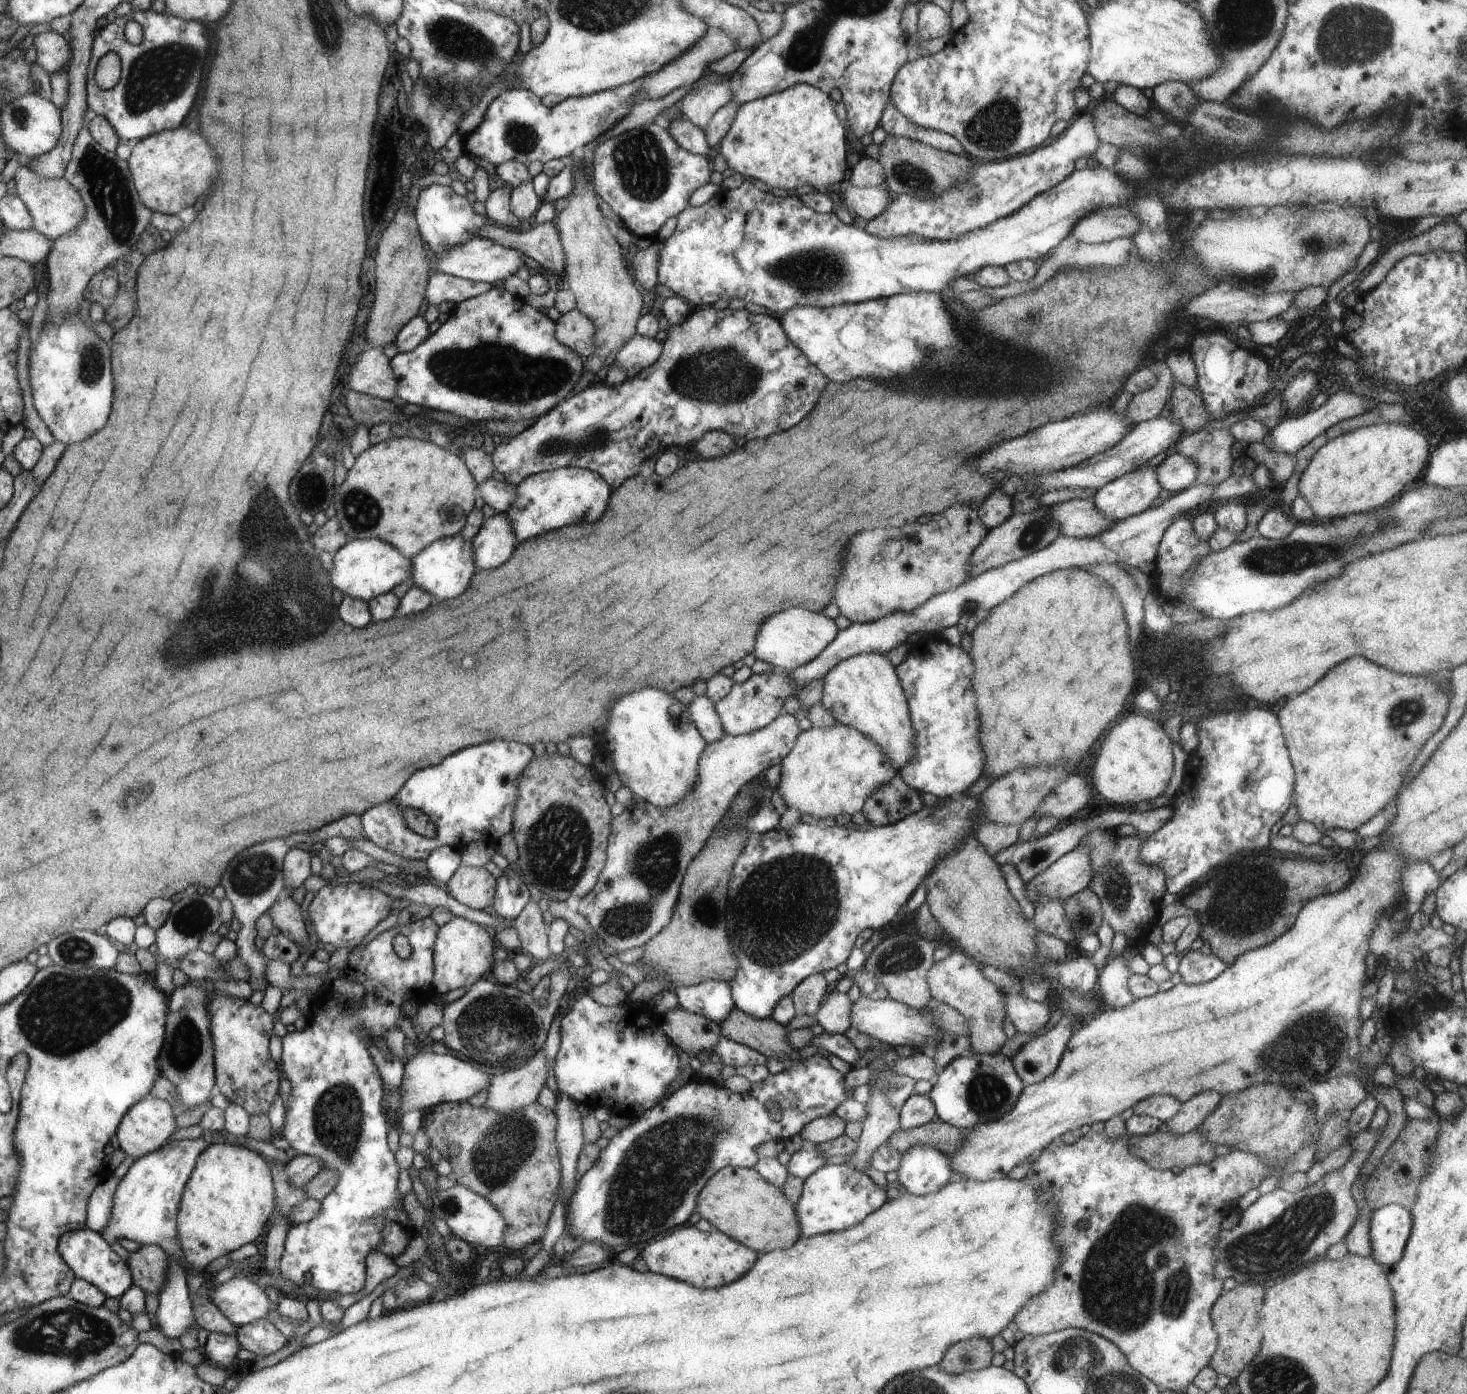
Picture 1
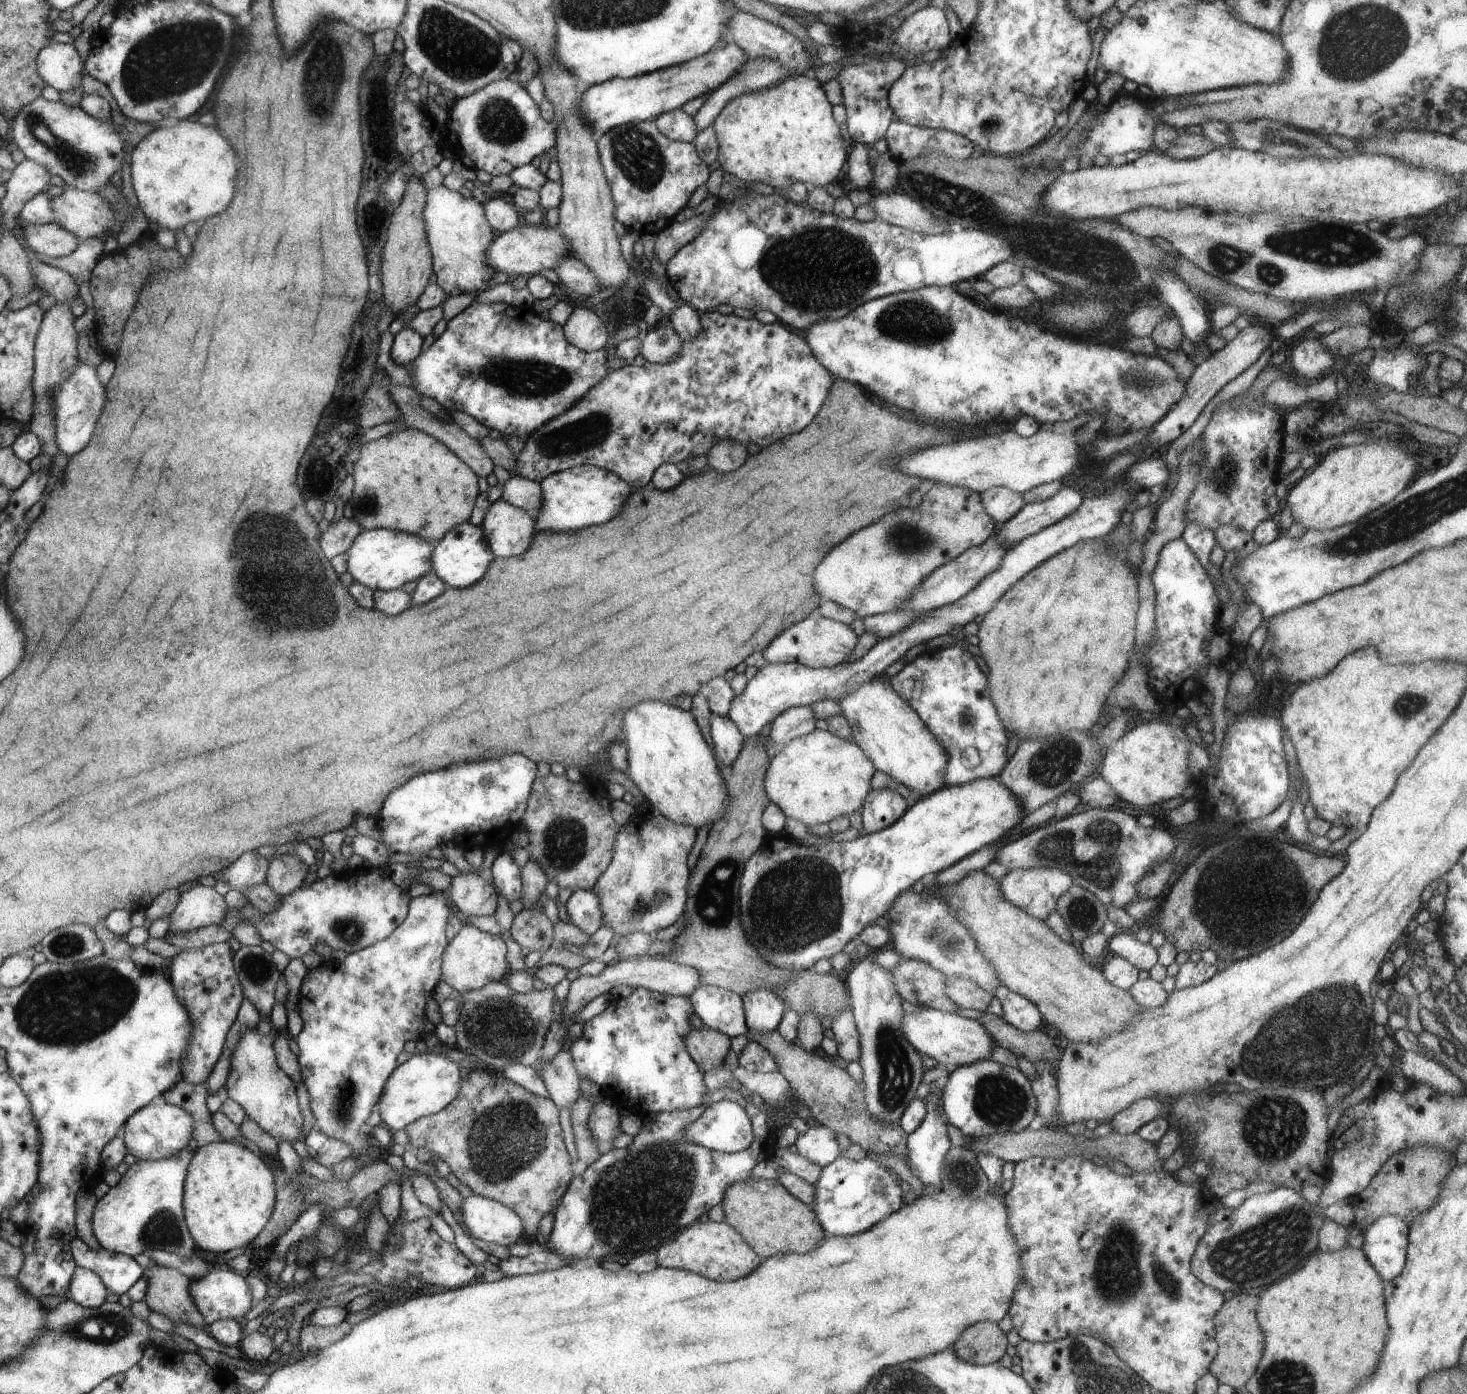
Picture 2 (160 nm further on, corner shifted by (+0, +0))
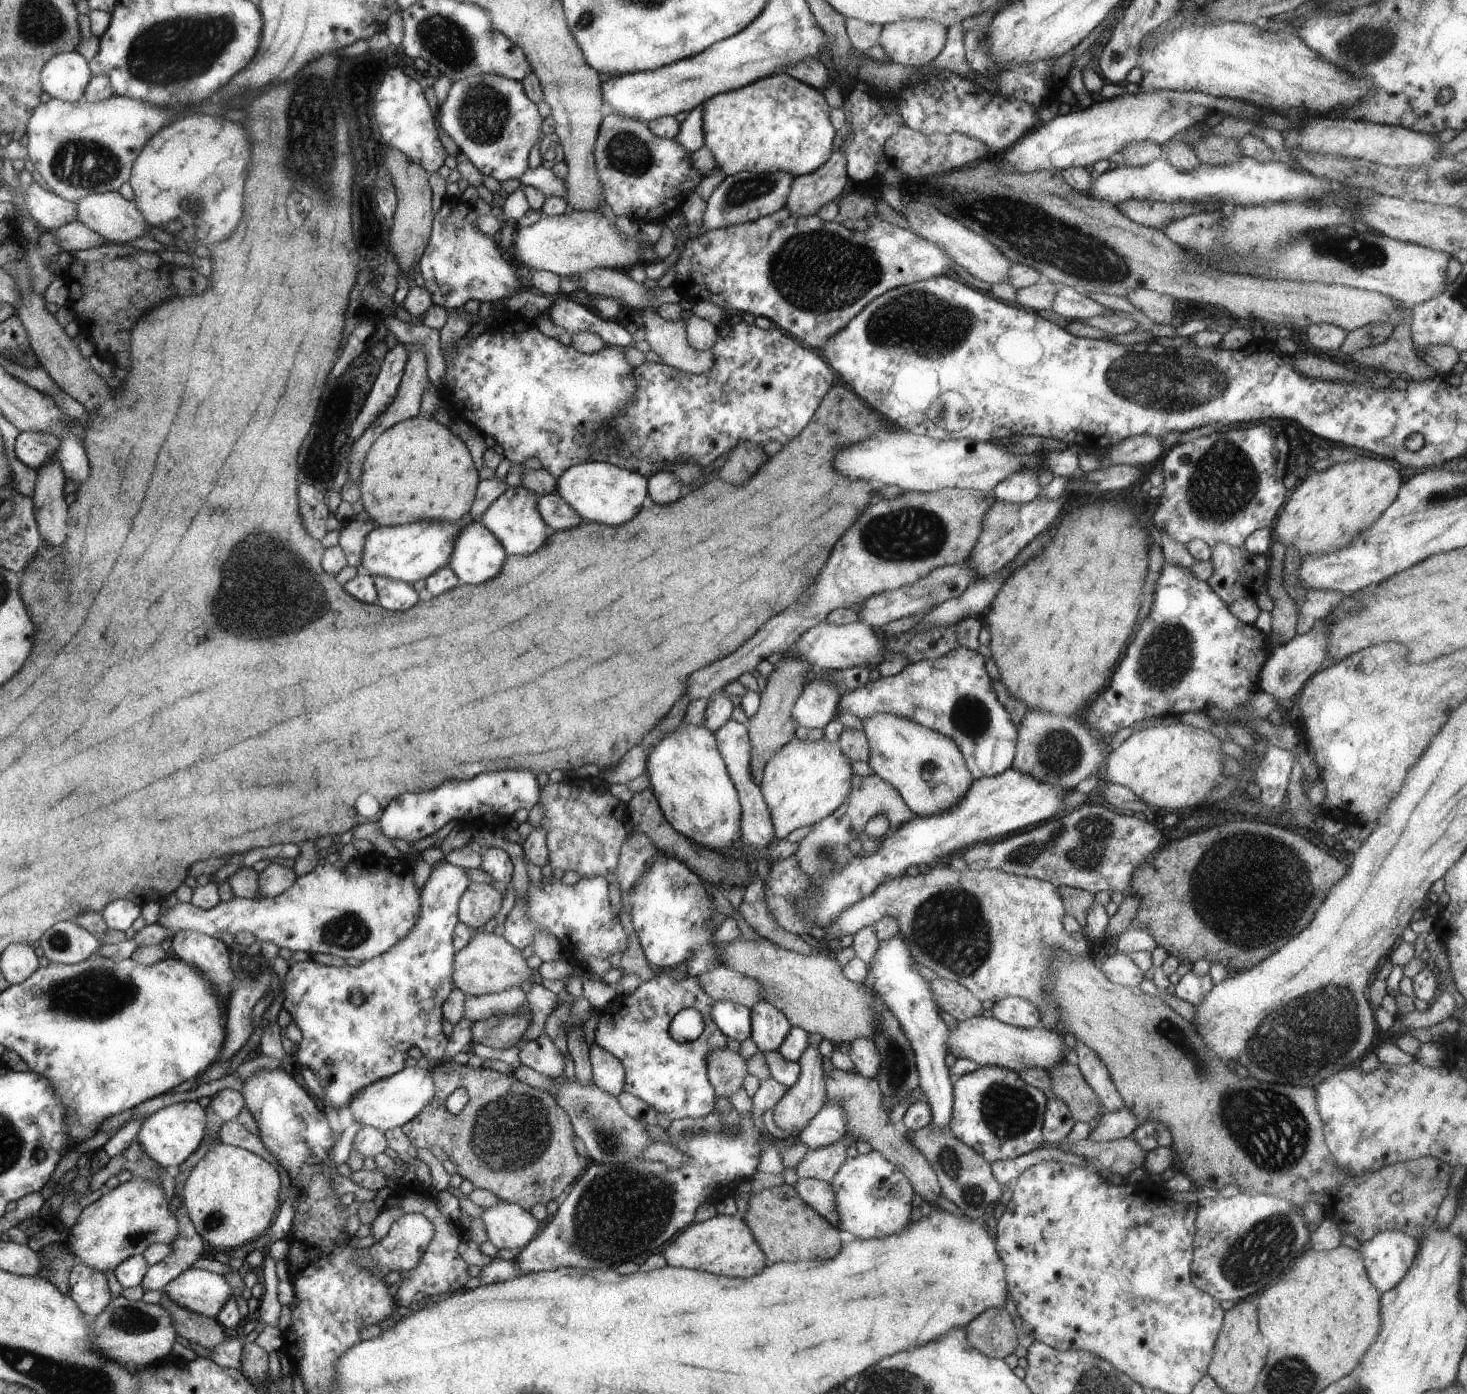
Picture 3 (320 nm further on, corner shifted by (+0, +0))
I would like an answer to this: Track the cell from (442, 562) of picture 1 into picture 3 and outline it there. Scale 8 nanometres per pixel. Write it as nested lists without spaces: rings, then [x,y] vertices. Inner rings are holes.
[[[478,521],[463,524],[448,564],[464,584],[480,584],[496,578],[506,560],[503,544]]]

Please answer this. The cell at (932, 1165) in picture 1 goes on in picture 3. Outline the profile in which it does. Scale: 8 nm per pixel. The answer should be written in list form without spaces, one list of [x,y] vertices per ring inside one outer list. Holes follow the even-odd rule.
[[[899,932],[893,938],[879,942],[863,984],[873,991],[900,1024],[901,1032],[906,1036],[915,1057],[919,1085],[933,1114],[933,1127],[944,1132],[944,1128],[950,1128],[953,1112],[953,1086],[949,1074],[950,1055],[946,1050],[948,1027],[943,1020],[944,1013],[938,1008],[932,993],[931,982],[920,976],[916,964],[905,939]]]

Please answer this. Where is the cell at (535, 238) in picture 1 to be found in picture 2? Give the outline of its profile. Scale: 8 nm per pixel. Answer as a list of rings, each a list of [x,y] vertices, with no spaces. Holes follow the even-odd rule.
[[[576,257],[565,259],[555,272],[561,282],[578,296],[589,298],[600,291],[601,282],[595,272]]]

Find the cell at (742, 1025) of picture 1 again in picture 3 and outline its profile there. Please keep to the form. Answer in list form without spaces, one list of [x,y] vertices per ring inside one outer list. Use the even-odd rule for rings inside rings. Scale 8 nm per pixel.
[[[834,1068],[825,1080],[827,1102],[837,1100],[847,1112],[847,1133],[857,1141],[866,1141],[874,1151],[881,1152],[890,1162],[893,1162],[911,1182],[915,1194],[921,1196],[933,1208],[938,1208],[936,1200],[941,1194],[941,1188],[936,1173],[924,1158],[924,1155],[907,1139],[906,1128],[902,1125],[890,1125],[890,1113],[881,1105],[883,1092],[877,1080],[868,1079],[857,1072],[843,1072]]]

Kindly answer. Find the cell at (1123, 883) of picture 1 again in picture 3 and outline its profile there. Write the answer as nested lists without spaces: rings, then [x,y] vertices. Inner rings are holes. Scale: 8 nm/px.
[[[1085,803],[1064,818],[1046,822],[1034,830],[1014,834],[1010,838],[1004,838],[1002,842],[1000,840],[986,844],[982,842],[972,848],[966,848],[962,852],[961,858],[971,870],[1002,870],[1002,872],[1017,876],[1040,878],[1058,888],[1068,886],[1082,889],[1092,895],[1101,891],[1109,892],[1109,894],[1113,892],[1125,894],[1126,891],[1130,891],[1130,880],[1132,880],[1134,870],[1138,866],[1144,866],[1148,862],[1148,858],[1164,844],[1166,838],[1167,834],[1162,833],[1142,816],[1124,816],[1124,814],[1112,812],[1100,804]]]

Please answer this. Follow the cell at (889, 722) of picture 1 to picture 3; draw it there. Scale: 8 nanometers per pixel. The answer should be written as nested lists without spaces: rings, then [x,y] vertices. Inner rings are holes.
[[[878,713],[862,722],[864,722],[863,731],[869,740],[871,750],[869,766],[875,775],[891,784],[900,793],[905,805],[913,812],[914,816],[928,818],[942,814],[942,812],[950,810],[952,806],[960,804],[960,800],[964,798],[964,794],[968,792],[968,788],[972,786],[975,779],[968,772],[966,762],[952,738],[890,713]]]

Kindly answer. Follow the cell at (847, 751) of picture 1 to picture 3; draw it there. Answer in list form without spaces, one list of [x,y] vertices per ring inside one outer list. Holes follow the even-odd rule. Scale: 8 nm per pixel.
[[[795,738],[790,744],[783,746],[767,762],[759,784],[777,839],[782,840],[802,826],[815,825],[832,814],[848,798],[854,775],[850,759],[834,742],[828,742],[824,738],[816,742]]]

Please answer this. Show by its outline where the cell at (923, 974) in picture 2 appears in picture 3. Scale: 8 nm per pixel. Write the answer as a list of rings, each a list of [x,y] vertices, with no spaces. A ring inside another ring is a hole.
[[[938,978],[931,982],[931,990],[938,1008],[944,1014],[947,1013],[957,1020],[983,1016],[983,1002],[975,998],[964,986],[954,981]]]

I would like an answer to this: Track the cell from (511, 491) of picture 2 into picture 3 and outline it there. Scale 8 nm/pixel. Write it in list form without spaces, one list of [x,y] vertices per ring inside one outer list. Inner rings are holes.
[[[558,493],[539,496],[539,510],[548,525],[555,531],[571,530],[580,527],[585,521],[570,503]]]

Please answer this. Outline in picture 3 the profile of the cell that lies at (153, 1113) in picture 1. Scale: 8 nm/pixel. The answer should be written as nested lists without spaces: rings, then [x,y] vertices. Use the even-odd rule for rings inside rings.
[[[182,1101],[166,1106],[153,1113],[142,1123],[136,1140],[160,1166],[178,1168],[202,1144],[206,1132],[206,1108],[198,1101]]]

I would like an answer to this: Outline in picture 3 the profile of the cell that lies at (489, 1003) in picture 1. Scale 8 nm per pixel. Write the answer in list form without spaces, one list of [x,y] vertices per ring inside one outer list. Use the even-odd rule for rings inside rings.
[[[520,1014],[517,1016],[495,1015],[488,1019],[475,1021],[475,1026],[472,1030],[472,1041],[487,1047],[492,1047],[493,1049],[506,1049],[509,1045],[522,1048],[526,1043],[518,1046],[517,1041],[525,1034],[525,1031],[531,1024],[531,1020],[532,1017]]]

